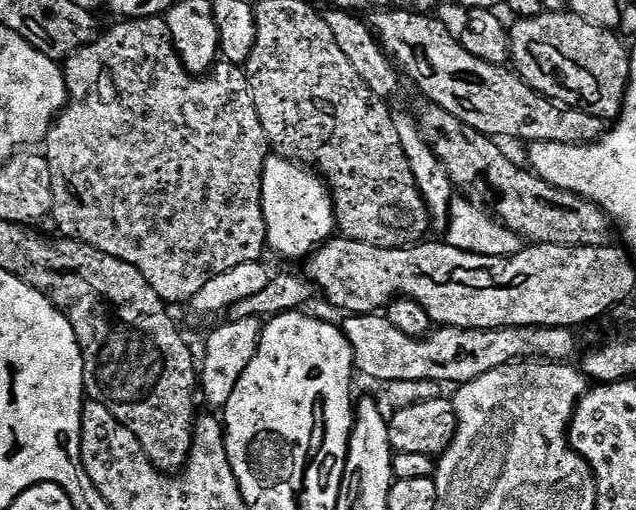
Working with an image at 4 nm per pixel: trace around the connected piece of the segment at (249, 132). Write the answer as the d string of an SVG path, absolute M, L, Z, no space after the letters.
M149 16L143 20L122 20L115 28L107 32L105 29L98 39L66 57L64 71L68 103L58 113L58 119L44 141L44 155L52 174L52 220L58 223L63 237L78 240L104 254L112 254L112 258L120 258L120 262L128 262L128 266L136 266L136 270L148 278L148 286L152 286L158 297L167 302L193 301L207 280L216 274L224 274L232 270L232 266L263 259L262 251L265 253L268 245L262 209L262 168L266 165L268 141L256 114L250 79L239 65L218 62L208 74L189 72L178 57L165 19Z

